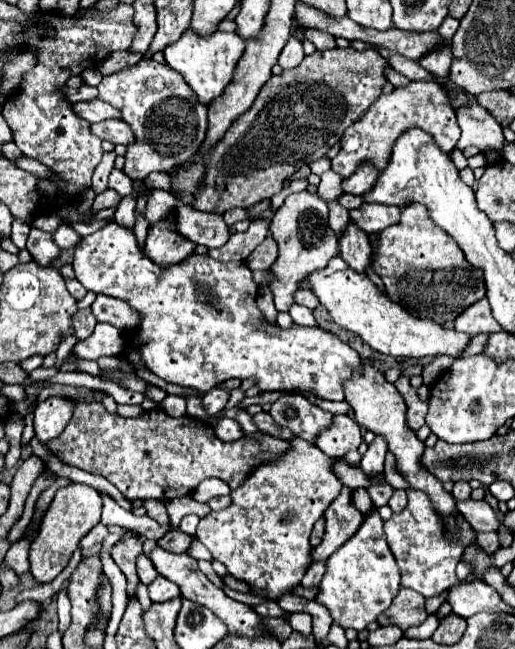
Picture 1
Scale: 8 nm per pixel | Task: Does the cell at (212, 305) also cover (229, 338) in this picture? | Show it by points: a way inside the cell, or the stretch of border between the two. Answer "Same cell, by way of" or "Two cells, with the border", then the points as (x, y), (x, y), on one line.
Same cell, by way of (219, 325)

